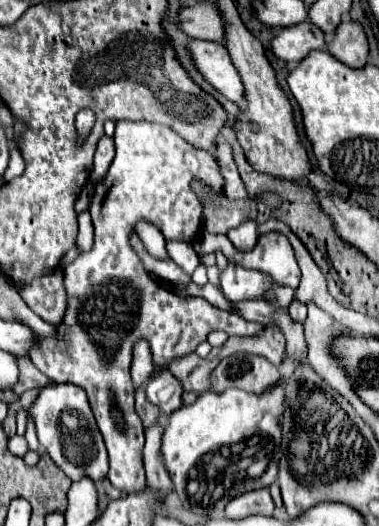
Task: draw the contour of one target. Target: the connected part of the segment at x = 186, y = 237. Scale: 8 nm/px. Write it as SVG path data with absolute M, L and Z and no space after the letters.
M120 120L116 122L114 142L116 142L116 156L106 176L96 184L94 198L90 204L94 234L96 234L94 246L90 252L80 254L70 266L64 268L64 284L68 294L68 310L66 310L64 322L58 326L56 336L40 338L40 344L32 350L32 362L52 382L68 382L68 384L76 384L84 388L108 448L108 458L110 458L108 480L120 492L132 494L146 486L144 462L142 462L144 426L142 426L142 418L138 416L134 408L134 386L130 378L134 340L146 338L152 348L154 364L168 364L176 356L194 352L196 346L204 342L212 330L224 330L226 334L236 334L236 336L252 336L260 332L260 328L264 326L256 322L248 322L240 318L238 314L224 312L216 306L210 306L210 302L204 300L202 296L176 296L174 292L162 288L158 282L154 282L148 276L142 260L130 246L130 236L140 220L148 220L154 226L158 226L162 234L166 236L166 240L180 240L188 244L194 242L194 238L202 230L204 202L194 192L192 180L198 180L214 196L220 196L224 192L226 180L220 174L216 156L206 150L194 148L172 128L164 124L156 124L156 122Z

